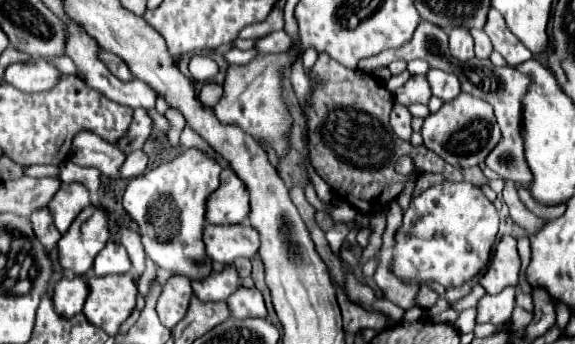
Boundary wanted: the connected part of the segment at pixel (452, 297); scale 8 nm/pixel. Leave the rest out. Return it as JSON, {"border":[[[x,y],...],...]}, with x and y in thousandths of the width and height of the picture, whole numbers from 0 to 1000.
{"border":[[[807,823],[800,834],[784,834],[774,846],[774,869],[783,884],[795,878],[807,860],[814,858],[819,846],[819,831],[814,831],[814,823]]]}

